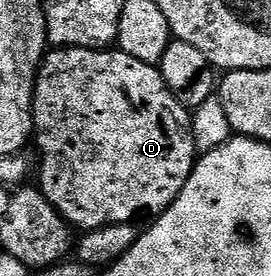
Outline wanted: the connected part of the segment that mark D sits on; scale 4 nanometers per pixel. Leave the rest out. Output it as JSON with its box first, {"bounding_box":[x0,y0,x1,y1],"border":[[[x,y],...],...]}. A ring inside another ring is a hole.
{"bounding_box":[32,48,198,230],"border":[[[56,48],[45,55],[40,71],[36,73],[36,88],[32,92],[32,126],[34,144],[40,147],[44,161],[40,164],[40,181],[38,187],[46,199],[60,211],[60,217],[67,220],[76,230],[91,230],[110,227],[112,224],[131,225],[143,212],[159,214],[178,198],[178,194],[186,186],[192,173],[192,167],[198,159],[198,149],[192,118],[189,109],[182,107],[174,98],[174,94],[166,86],[159,67],[155,64],[138,62],[138,58],[130,58],[130,54],[119,50],[97,50],[94,48]]]}

